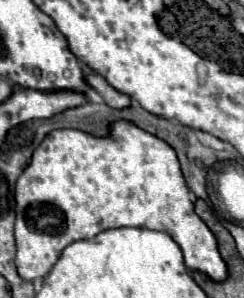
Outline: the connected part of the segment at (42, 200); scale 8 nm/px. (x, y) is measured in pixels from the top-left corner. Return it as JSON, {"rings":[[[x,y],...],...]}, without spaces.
{"rings":[[[120,120],[120,124],[112,124],[112,136],[108,136],[108,140],[100,140],[96,136],[88,136],[86,132],[80,132],[80,130],[54,130],[50,132],[42,144],[36,148],[36,152],[32,154],[32,162],[28,164],[28,168],[22,172],[22,176],[18,178],[18,184],[16,184],[16,268],[18,268],[18,274],[24,278],[24,280],[34,280],[34,278],[44,278],[50,268],[56,264],[56,260],[60,258],[62,250],[66,246],[70,246],[72,242],[78,242],[78,240],[84,240],[84,238],[92,238],[104,230],[110,230],[110,228],[122,228],[122,226],[136,226],[136,228],[148,228],[148,230],[162,230],[162,232],[168,232],[174,242],[180,246],[182,254],[184,254],[184,264],[190,268],[190,270],[198,270],[198,272],[204,272],[208,274],[214,282],[222,282],[228,278],[228,270],[226,270],[226,264],[224,260],[220,258],[220,252],[218,252],[218,244],[216,244],[216,238],[214,234],[210,232],[210,228],[198,218],[198,214],[194,212],[194,204],[190,200],[190,190],[182,178],[182,172],[180,172],[180,164],[178,164],[178,158],[176,158],[176,152],[172,152],[172,148],[144,132],[142,128],[130,124],[130,122],[124,122]]]}

